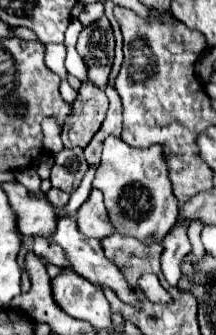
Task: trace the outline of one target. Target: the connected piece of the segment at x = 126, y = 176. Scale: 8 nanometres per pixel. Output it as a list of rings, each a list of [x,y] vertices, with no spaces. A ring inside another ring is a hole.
[[[108,138],[104,142],[102,162],[96,170],[96,178],[94,178],[92,186],[102,190],[104,204],[106,204],[106,210],[110,214],[110,220],[112,220],[116,232],[134,236],[142,244],[154,244],[154,242],[162,240],[178,218],[178,200],[172,194],[170,180],[166,176],[166,160],[162,160],[162,148],[158,148],[158,146],[146,148],[146,150],[136,150],[136,148],[130,148],[126,142],[122,142],[120,138]],[[122,200],[128,200],[126,208],[120,206]]]

